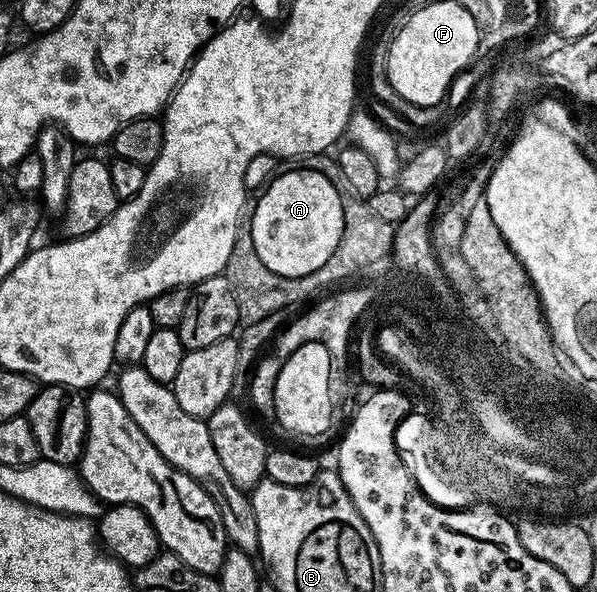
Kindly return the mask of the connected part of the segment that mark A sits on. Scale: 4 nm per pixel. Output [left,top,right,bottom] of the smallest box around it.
[254,170,345,274]

